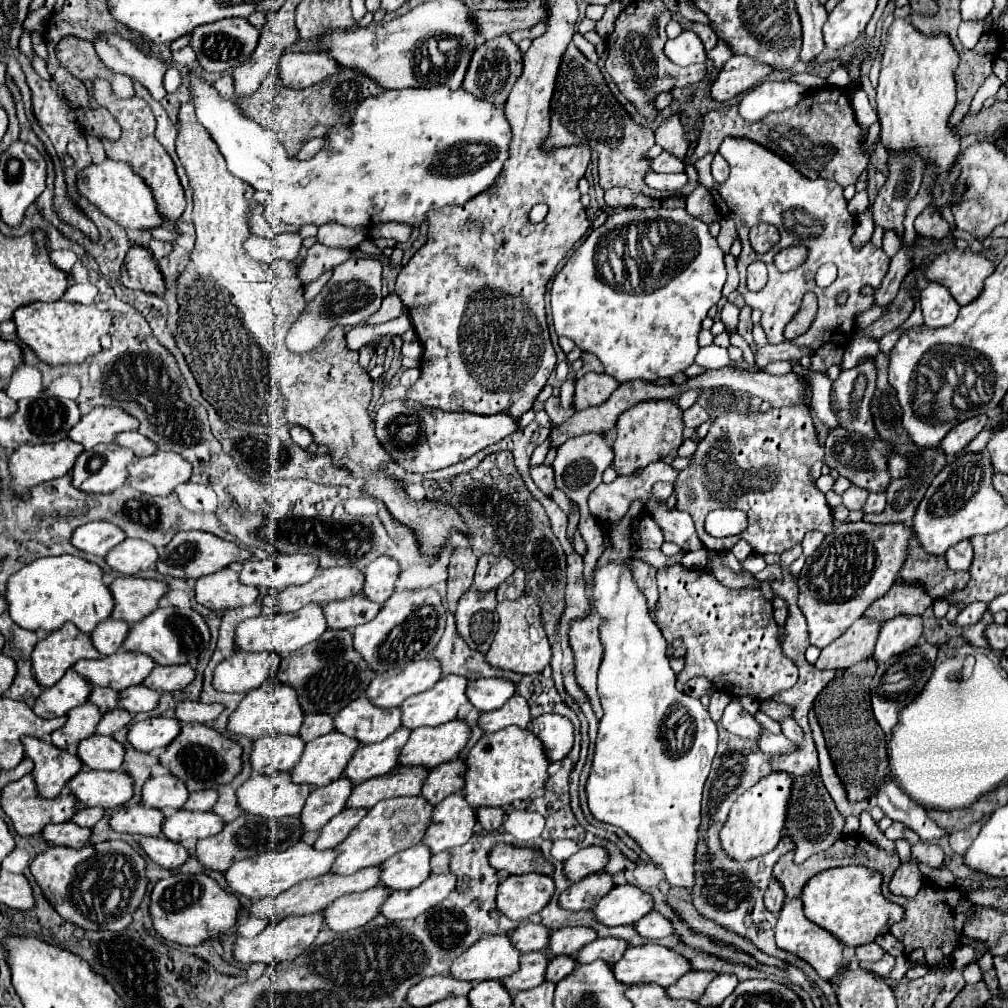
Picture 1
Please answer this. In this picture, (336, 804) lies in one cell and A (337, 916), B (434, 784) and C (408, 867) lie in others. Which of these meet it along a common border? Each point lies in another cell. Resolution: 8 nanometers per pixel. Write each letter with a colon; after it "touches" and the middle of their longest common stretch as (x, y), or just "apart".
A: apart
B: apart
C: apart

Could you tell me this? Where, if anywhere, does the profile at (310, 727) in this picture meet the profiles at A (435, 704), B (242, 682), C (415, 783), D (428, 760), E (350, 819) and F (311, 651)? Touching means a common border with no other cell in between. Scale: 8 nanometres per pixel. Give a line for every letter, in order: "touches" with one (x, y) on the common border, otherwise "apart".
A: apart
B: apart
C: apart
D: apart
E: apart
F: touches (319, 712)

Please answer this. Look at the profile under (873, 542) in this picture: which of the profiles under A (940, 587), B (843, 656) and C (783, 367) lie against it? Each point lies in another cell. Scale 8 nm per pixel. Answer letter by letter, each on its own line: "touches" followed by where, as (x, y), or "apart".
A: touches (905, 560)
B: touches (843, 632)
C: apart

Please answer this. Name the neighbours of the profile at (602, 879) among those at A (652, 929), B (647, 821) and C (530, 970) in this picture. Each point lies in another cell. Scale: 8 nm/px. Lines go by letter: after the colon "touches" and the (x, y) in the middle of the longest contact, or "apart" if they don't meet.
A: apart
B: apart
C: apart

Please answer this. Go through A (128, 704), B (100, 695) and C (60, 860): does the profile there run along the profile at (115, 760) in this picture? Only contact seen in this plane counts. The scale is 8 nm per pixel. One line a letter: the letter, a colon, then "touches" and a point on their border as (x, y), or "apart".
A: apart
B: apart
C: apart

